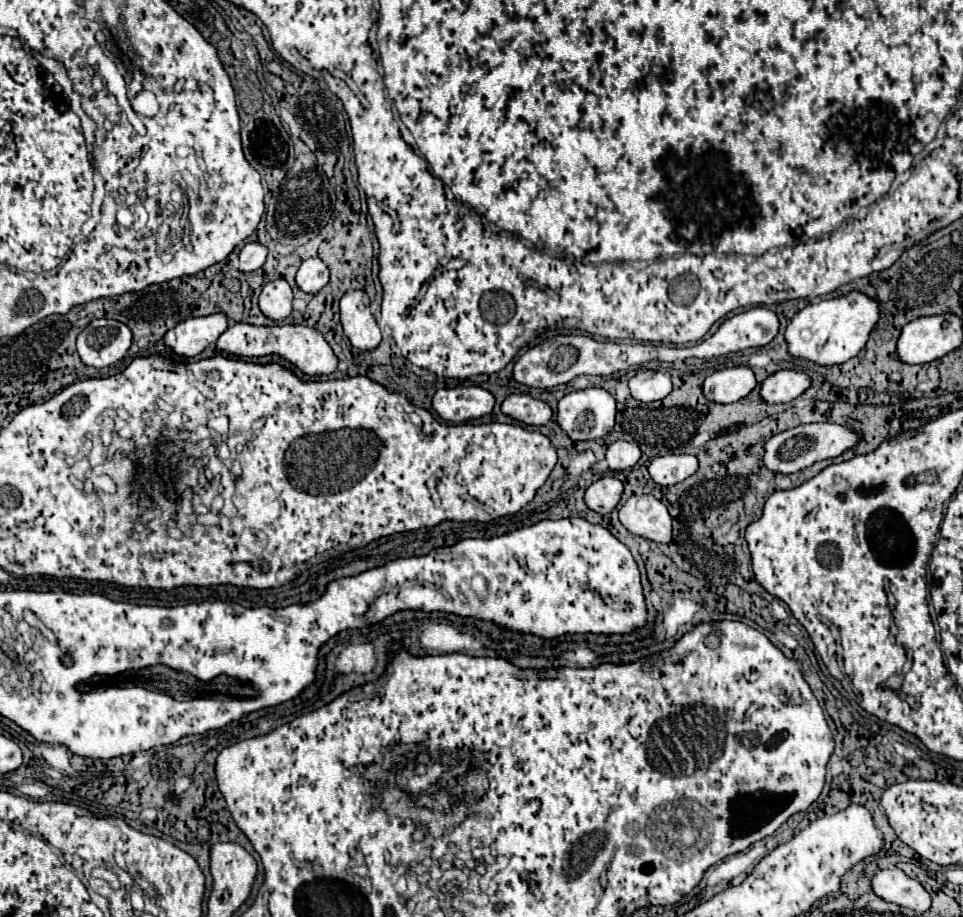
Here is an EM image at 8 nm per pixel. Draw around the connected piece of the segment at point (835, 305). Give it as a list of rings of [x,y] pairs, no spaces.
[[[852,291],[840,299],[826,299],[814,305],[806,305],[798,311],[786,325],[784,339],[788,343],[788,353],[798,359],[806,359],[818,365],[840,365],[858,355],[866,345],[870,331],[880,319],[878,303],[864,293]]]

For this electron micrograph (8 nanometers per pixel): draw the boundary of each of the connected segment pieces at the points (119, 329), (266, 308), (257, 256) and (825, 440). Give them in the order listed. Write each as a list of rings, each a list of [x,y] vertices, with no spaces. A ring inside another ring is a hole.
[[[112,319],[92,321],[76,341],[78,355],[88,367],[108,367],[120,361],[132,345],[132,331]]]
[[[284,279],[266,283],[258,299],[260,311],[272,321],[284,321],[292,311],[292,289]]]
[[[246,243],[238,255],[238,261],[240,261],[240,271],[242,273],[250,273],[250,271],[256,271],[264,265],[266,261],[266,247],[260,245],[260,243]]]
[[[808,423],[808,425],[798,425],[792,429],[786,429],[774,437],[770,437],[764,443],[764,457],[762,463],[774,471],[774,473],[782,473],[782,475],[790,475],[796,471],[802,471],[806,467],[810,467],[816,461],[822,459],[830,459],[830,457],[838,457],[844,451],[852,449],[862,437],[854,431],[850,431],[844,425],[836,425],[836,423]]]

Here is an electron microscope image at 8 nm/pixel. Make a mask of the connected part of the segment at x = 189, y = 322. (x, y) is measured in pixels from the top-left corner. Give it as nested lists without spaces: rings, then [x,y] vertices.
[[[222,313],[208,317],[192,317],[166,331],[162,341],[180,357],[196,357],[228,329],[228,319]]]

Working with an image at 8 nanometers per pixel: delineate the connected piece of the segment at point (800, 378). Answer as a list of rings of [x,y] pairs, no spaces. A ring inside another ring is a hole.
[[[782,369],[768,375],[760,383],[760,399],[764,403],[788,403],[810,387],[810,379],[802,371]]]

